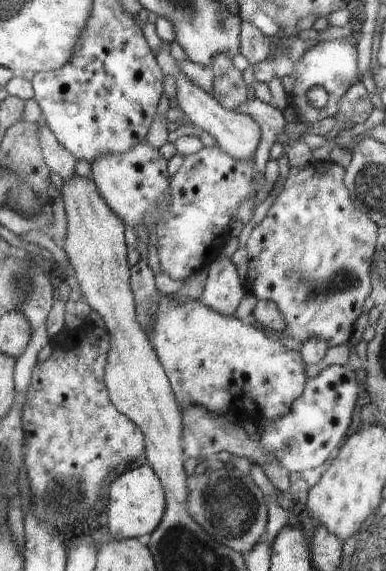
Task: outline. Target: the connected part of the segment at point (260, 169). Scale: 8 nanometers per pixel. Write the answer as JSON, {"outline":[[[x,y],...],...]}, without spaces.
{"outline":[[[247,98],[243,104],[243,112],[247,114],[260,129],[260,144],[252,159],[252,164],[257,176],[265,175],[269,153],[277,136],[286,128],[287,120],[283,111],[273,108],[269,104],[259,101],[257,98]]]}

